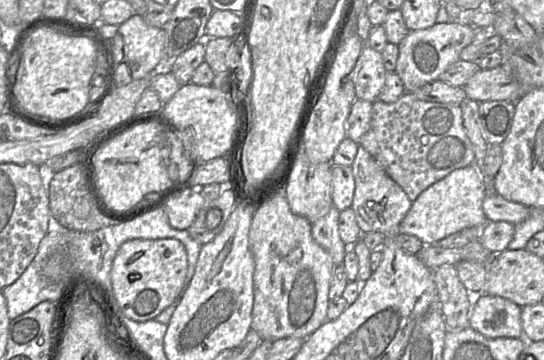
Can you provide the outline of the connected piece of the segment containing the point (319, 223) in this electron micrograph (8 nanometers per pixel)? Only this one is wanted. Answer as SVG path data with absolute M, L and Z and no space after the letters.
M332 206L329 212L312 224L314 240L332 257L335 266L344 262L345 243L342 241L338 219L340 211Z

